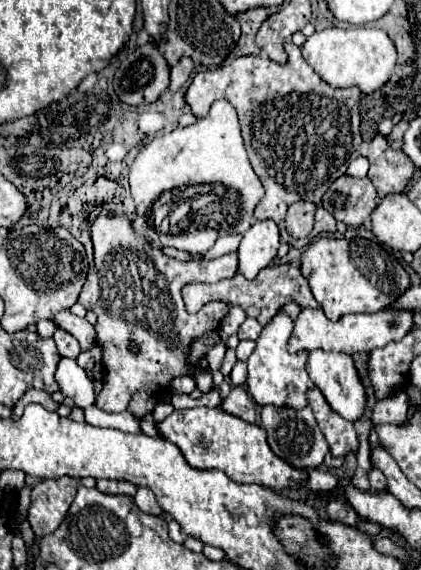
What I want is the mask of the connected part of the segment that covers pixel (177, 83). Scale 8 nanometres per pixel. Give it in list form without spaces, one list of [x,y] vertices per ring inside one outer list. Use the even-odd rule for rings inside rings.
[[[183,57],[175,67],[171,67],[171,87],[169,89],[171,91],[181,89],[193,71],[195,71],[195,63],[189,57]]]

